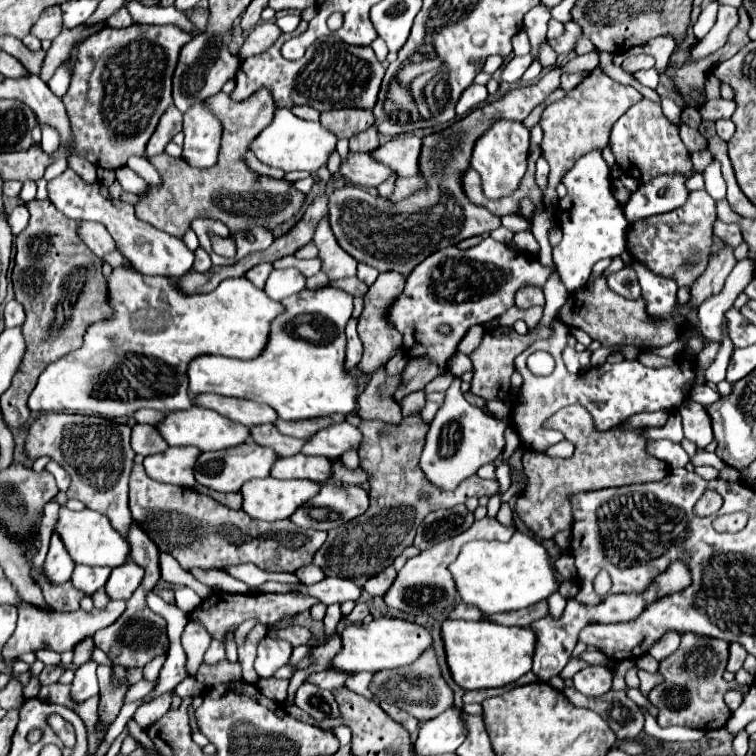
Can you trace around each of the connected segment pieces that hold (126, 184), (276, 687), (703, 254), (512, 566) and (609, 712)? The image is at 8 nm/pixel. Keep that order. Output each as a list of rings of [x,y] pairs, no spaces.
[[[122,167],[122,169],[116,169],[116,179],[120,181],[120,185],[130,191],[130,193],[136,193],[136,195],[142,195],[146,191],[146,181],[142,181],[142,177],[138,177],[138,173],[134,173],[132,169],[128,167]]]
[[[262,679],[262,683],[258,683],[258,689],[268,699],[278,701],[278,703],[284,703],[286,689],[288,689],[288,679]]]
[[[704,189],[692,191],[688,195],[688,201],[682,207],[674,209],[672,213],[654,215],[630,225],[628,251],[636,261],[644,263],[650,271],[664,277],[674,277],[676,281],[680,281],[680,285],[692,285],[706,271],[714,219],[716,219],[714,199]]]
[[[519,530],[515,531],[508,543],[466,543],[458,559],[450,565],[450,573],[454,577],[460,599],[478,607],[486,615],[530,607],[558,589],[546,549],[536,539]]]
[[[566,687],[564,695],[576,707],[584,707],[598,713],[610,725],[610,729],[616,733],[618,739],[634,739],[644,727],[640,707],[632,699],[628,699],[626,691],[608,691],[600,697],[590,699],[580,691]]]

